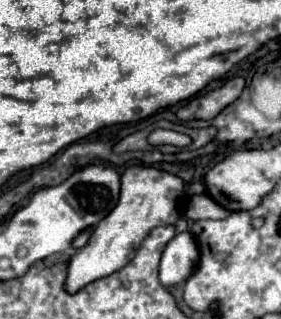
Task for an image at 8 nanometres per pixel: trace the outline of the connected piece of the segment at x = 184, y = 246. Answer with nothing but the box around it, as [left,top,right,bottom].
[159,231,199,287]

